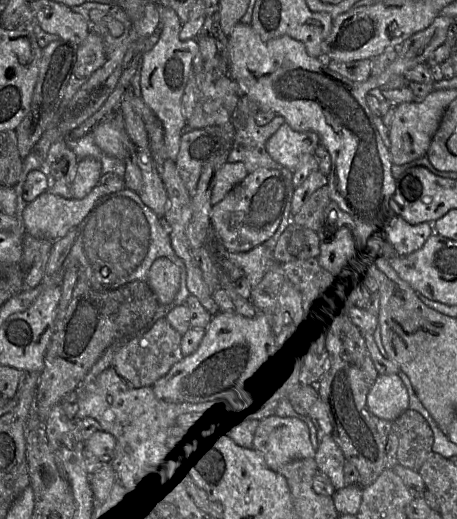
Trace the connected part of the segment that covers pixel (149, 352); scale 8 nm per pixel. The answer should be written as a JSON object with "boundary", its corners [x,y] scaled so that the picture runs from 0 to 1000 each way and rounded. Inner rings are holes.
{"boundary":[[[352,613],[324,640],[265,669],[252,680],[243,705],[280,742],[293,748],[333,746],[403,688],[396,678],[396,653],[398,645],[361,613]]]}

